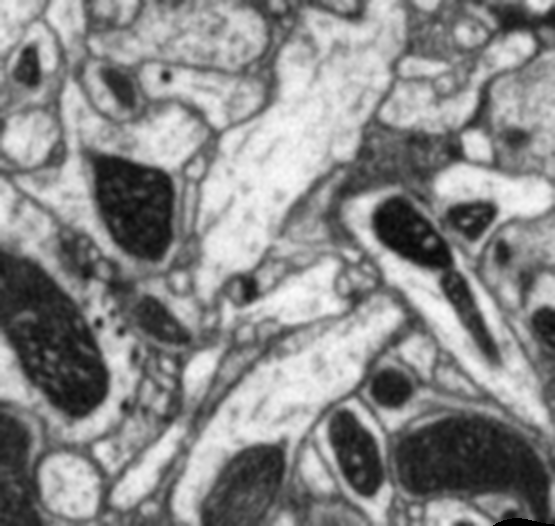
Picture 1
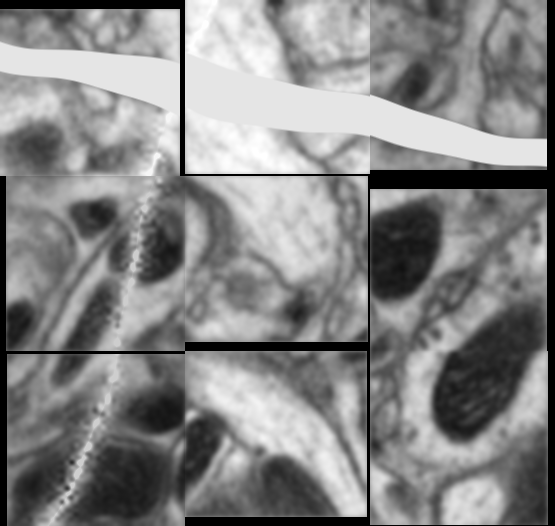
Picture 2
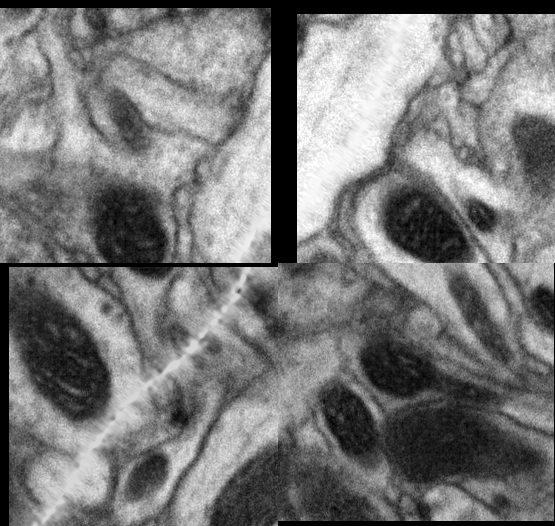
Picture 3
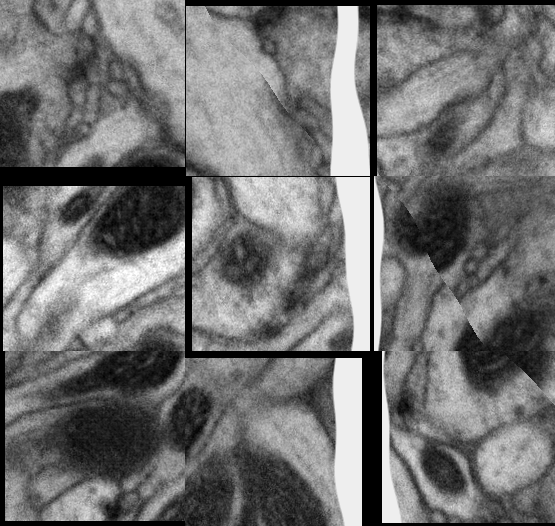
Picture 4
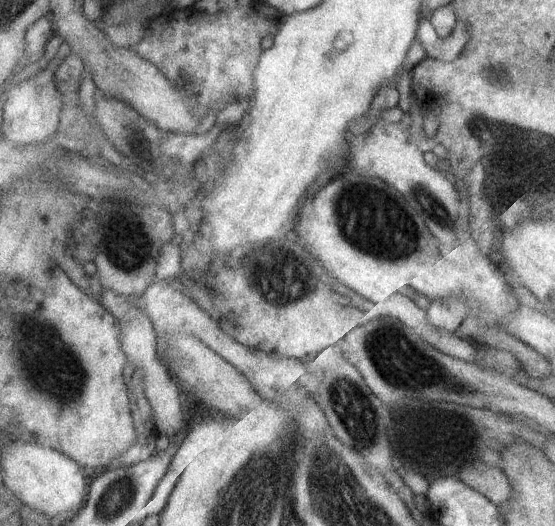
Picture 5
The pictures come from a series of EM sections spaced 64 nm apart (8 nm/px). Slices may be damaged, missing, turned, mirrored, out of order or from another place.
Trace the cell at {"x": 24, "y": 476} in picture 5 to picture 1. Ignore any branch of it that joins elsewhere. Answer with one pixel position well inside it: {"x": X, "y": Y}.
{"x": 72, "y": 488}

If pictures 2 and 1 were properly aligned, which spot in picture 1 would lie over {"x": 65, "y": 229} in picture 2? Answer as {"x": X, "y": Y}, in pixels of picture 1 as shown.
{"x": 496, "y": 230}

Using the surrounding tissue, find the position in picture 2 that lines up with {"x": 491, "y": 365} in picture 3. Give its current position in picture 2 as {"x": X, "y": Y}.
{"x": 73, "y": 387}

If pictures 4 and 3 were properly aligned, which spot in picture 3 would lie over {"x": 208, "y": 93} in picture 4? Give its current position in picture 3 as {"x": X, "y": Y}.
{"x": 337, "y": 117}

